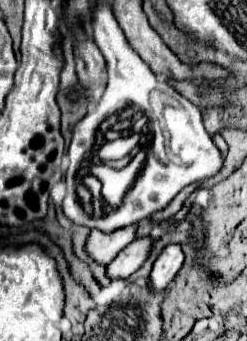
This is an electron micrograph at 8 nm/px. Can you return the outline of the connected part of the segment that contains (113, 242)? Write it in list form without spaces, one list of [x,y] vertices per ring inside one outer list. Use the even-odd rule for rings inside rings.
[[[133,225],[127,227],[127,229],[119,229],[119,231],[111,233],[111,235],[105,235],[105,233],[99,233],[99,231],[91,231],[89,237],[87,237],[87,243],[85,243],[85,251],[95,263],[107,265],[133,239],[135,239],[135,227]]]

